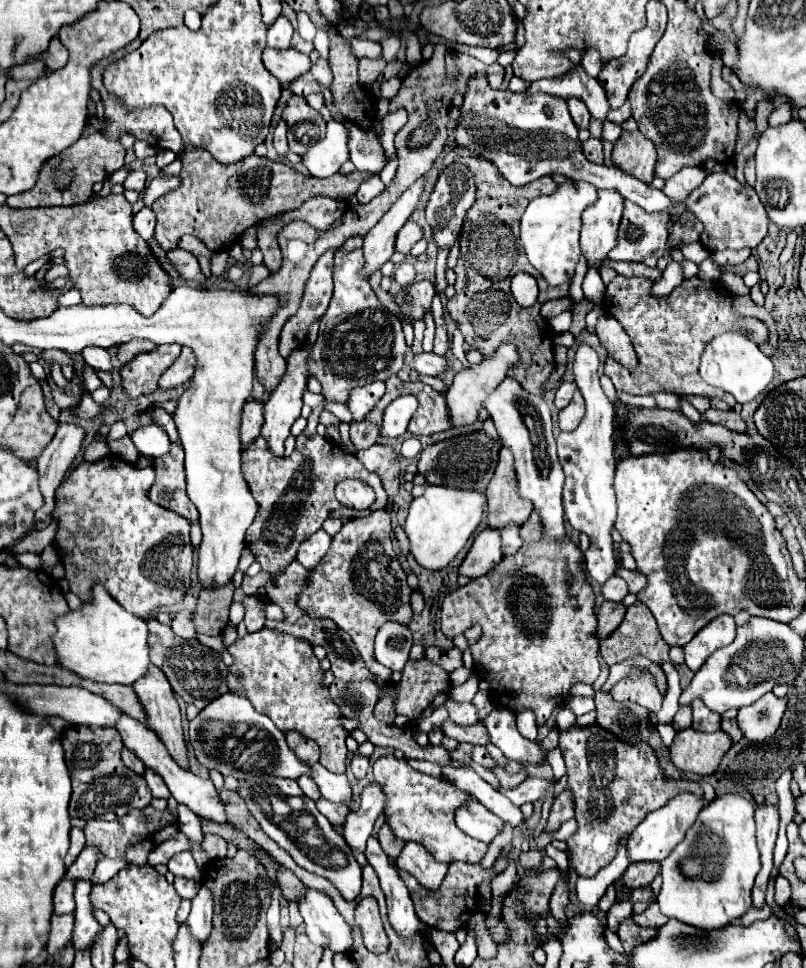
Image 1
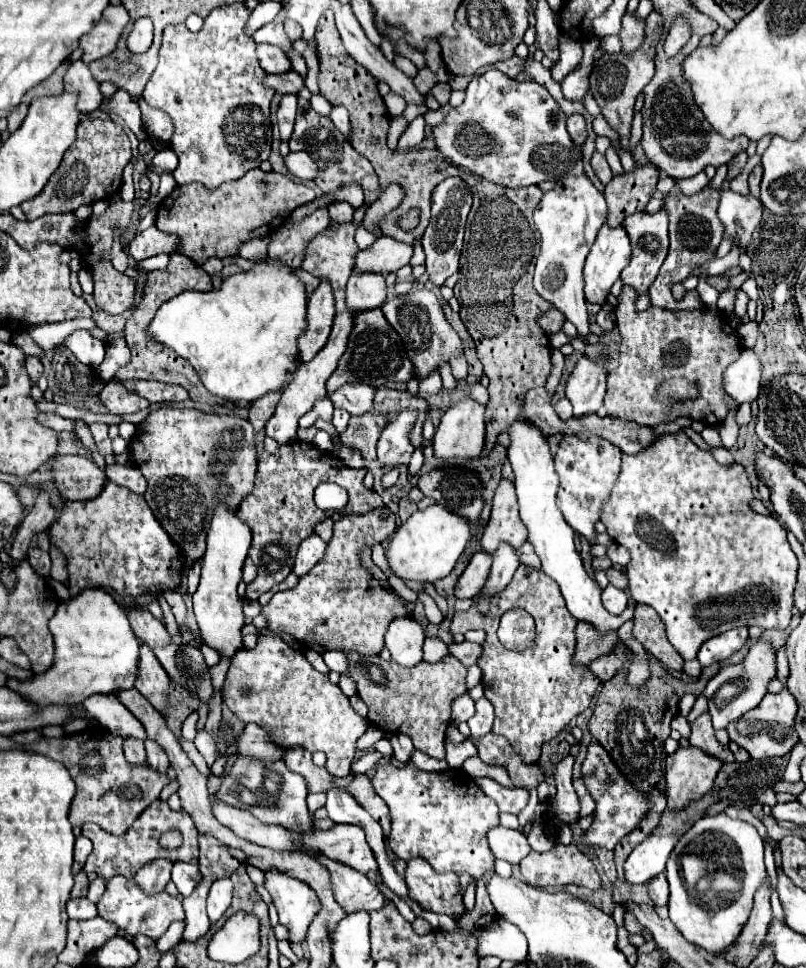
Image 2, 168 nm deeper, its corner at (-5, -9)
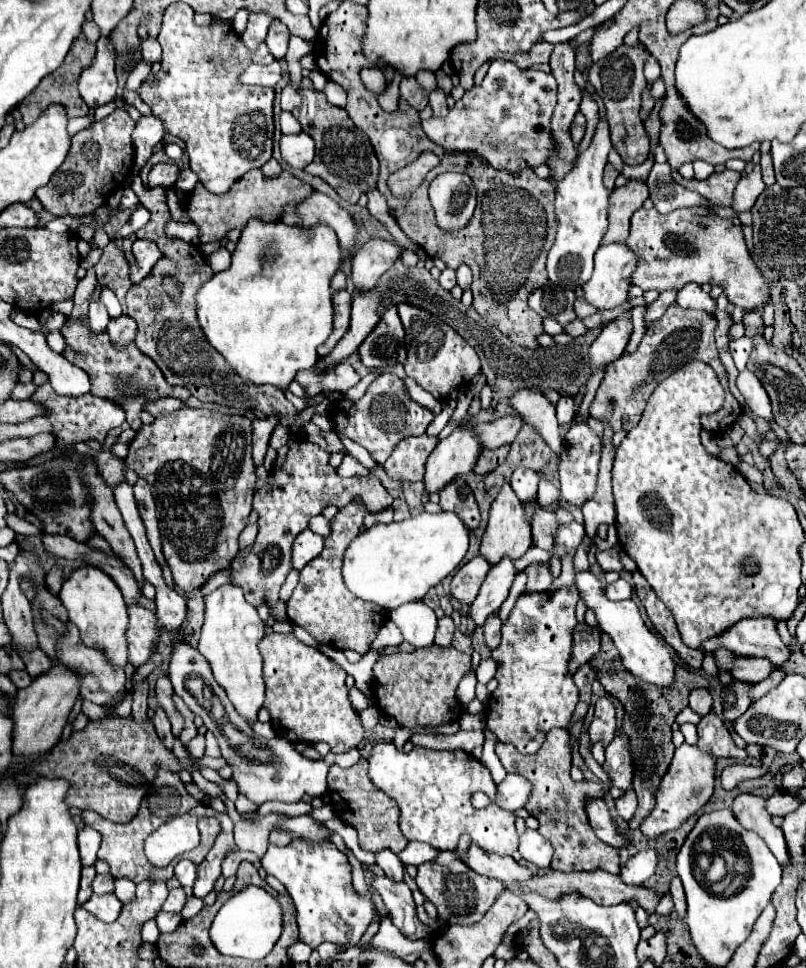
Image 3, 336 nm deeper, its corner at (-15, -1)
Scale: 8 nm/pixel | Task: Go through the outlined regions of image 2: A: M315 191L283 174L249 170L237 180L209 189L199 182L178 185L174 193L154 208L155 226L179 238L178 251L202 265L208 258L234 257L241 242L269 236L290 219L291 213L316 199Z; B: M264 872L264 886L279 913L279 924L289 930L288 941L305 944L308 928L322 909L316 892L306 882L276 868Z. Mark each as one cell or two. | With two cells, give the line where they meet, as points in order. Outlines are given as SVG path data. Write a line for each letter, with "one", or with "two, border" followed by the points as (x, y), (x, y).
A: one
B: one

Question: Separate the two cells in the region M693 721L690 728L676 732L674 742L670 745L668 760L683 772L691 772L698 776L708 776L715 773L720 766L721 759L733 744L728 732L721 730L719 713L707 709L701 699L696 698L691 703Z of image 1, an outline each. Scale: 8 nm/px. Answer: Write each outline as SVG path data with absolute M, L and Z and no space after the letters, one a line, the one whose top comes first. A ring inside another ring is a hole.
M696 698L691 703L693 721L691 727L700 732L716 732L721 730L721 717L719 713L707 709L701 699Z
M690 726L676 732L668 760L678 770L708 776L717 771L732 744L730 735L724 730L700 732Z

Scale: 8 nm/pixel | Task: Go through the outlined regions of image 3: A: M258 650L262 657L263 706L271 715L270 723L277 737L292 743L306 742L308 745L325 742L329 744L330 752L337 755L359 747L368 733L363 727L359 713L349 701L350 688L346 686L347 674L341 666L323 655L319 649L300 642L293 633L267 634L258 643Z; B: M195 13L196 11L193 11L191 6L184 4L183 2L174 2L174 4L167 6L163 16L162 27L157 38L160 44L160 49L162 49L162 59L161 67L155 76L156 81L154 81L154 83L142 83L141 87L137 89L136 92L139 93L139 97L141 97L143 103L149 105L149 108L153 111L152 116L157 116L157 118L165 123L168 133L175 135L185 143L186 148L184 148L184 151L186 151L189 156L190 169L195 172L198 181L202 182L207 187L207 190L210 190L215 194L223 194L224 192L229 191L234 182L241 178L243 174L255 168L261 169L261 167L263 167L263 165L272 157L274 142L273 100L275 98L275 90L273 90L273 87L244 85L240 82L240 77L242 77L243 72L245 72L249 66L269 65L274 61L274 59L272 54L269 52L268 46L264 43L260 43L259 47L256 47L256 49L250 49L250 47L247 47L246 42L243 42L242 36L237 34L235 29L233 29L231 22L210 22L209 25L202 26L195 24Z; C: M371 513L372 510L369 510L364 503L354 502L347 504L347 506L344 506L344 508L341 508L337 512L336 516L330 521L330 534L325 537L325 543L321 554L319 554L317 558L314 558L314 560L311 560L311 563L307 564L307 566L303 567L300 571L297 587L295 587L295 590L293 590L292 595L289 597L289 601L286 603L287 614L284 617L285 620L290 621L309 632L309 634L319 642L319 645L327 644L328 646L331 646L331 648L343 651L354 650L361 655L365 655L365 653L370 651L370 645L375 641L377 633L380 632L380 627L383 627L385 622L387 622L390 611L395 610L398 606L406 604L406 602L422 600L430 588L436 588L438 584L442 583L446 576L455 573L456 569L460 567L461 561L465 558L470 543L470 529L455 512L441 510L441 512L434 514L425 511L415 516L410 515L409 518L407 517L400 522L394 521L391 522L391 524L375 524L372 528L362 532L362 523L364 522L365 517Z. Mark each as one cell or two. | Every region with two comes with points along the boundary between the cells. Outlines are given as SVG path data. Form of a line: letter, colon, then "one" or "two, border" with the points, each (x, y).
A: one
B: one
C: two, border (361, 532), (344, 551), (342, 578), (354, 595), (366, 601), (374, 601), (388, 612)

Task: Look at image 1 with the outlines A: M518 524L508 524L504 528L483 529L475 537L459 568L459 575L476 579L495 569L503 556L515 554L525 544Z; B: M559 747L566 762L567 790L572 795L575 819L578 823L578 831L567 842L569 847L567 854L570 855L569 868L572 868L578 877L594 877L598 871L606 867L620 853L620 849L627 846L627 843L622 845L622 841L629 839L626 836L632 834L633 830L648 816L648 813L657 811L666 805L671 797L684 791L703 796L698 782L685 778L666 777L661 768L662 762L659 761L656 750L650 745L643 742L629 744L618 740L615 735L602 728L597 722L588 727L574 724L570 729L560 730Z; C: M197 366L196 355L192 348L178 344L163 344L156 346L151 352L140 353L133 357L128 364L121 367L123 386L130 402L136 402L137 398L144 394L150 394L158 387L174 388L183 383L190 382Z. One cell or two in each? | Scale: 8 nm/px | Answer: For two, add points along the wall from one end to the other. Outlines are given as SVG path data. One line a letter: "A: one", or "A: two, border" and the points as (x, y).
A: two, border (501, 528), (500, 540), (503, 555)
B: one
C: two, border (181, 346), (177, 358), (157, 380), (159, 386)

